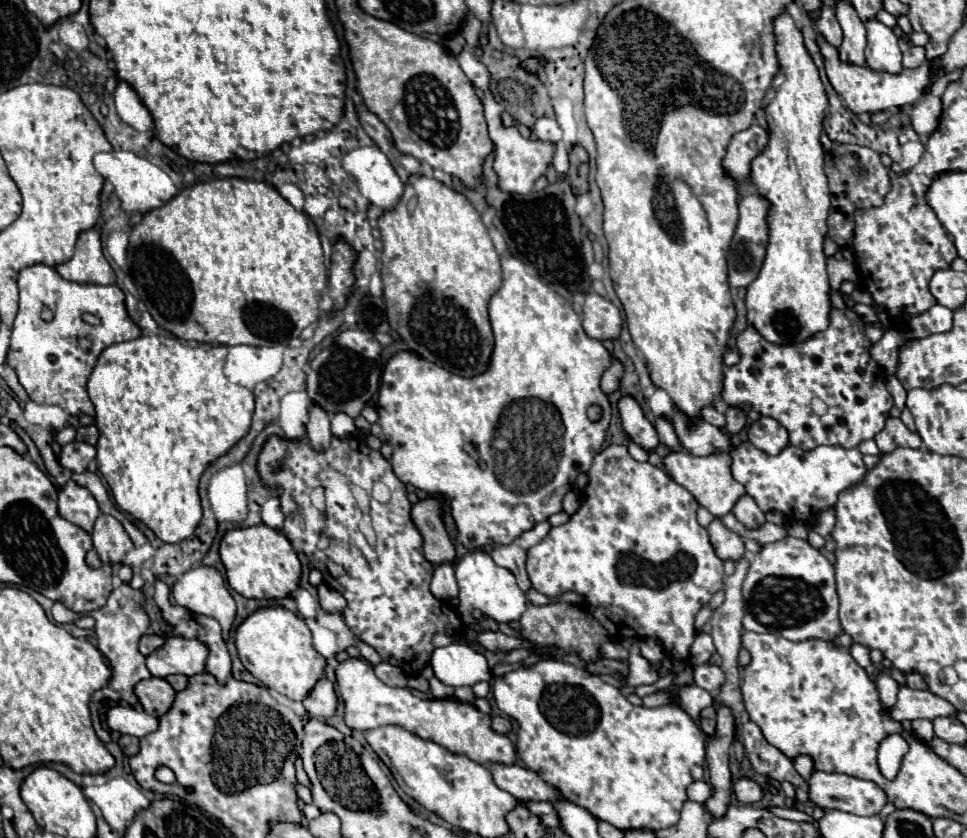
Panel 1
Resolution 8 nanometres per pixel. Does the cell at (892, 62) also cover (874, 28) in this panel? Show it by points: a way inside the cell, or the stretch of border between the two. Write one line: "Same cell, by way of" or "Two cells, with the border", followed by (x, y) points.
Same cell, by way of (887, 60)

